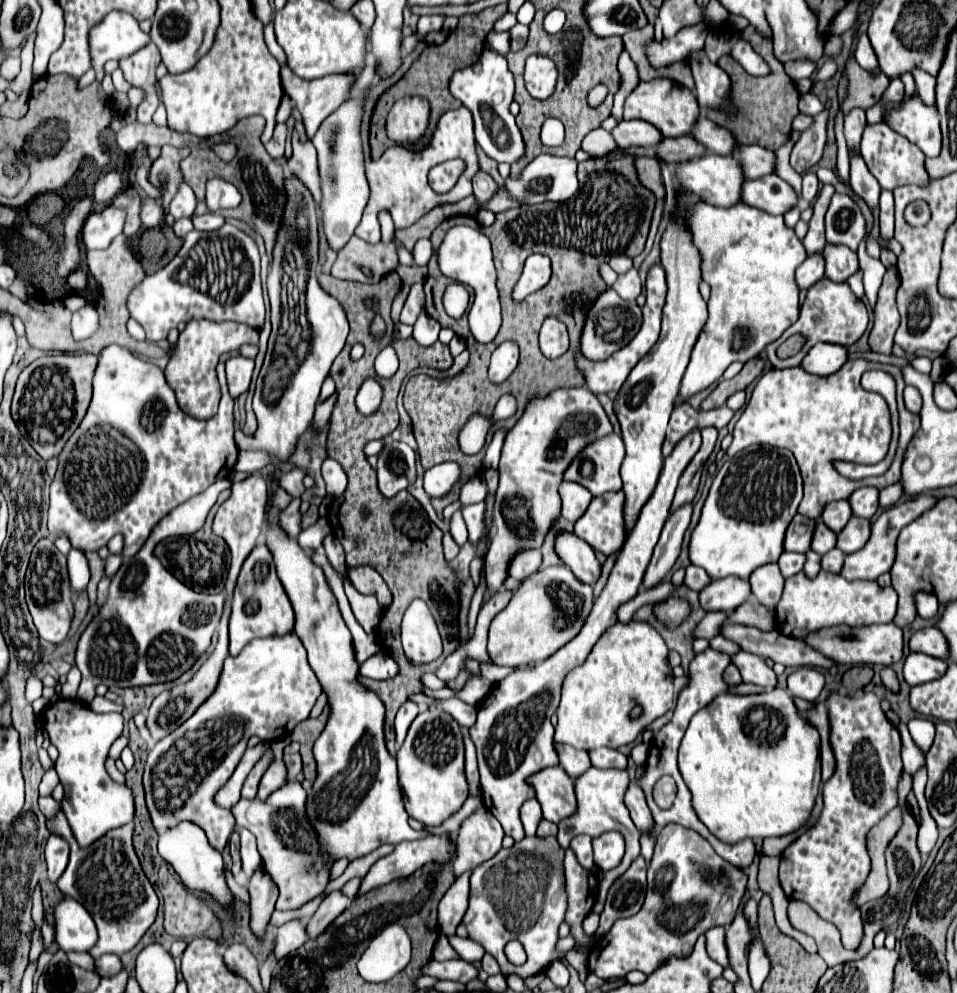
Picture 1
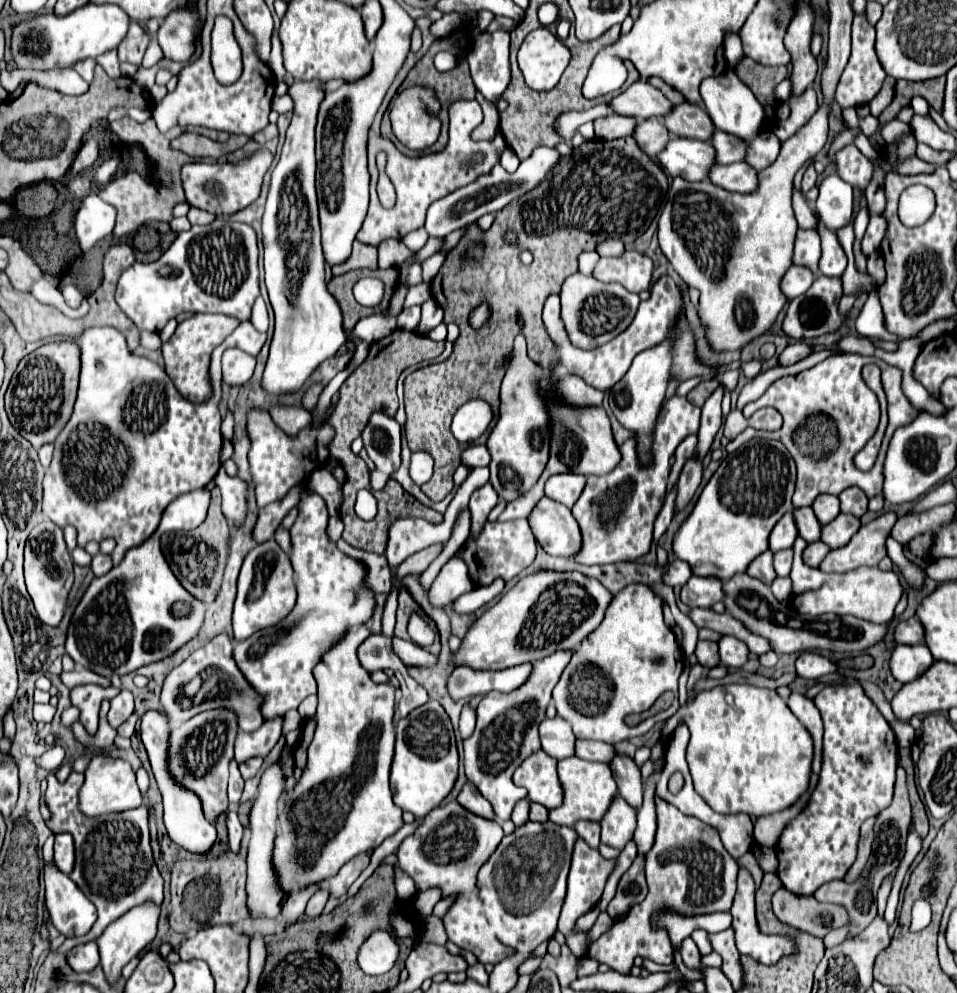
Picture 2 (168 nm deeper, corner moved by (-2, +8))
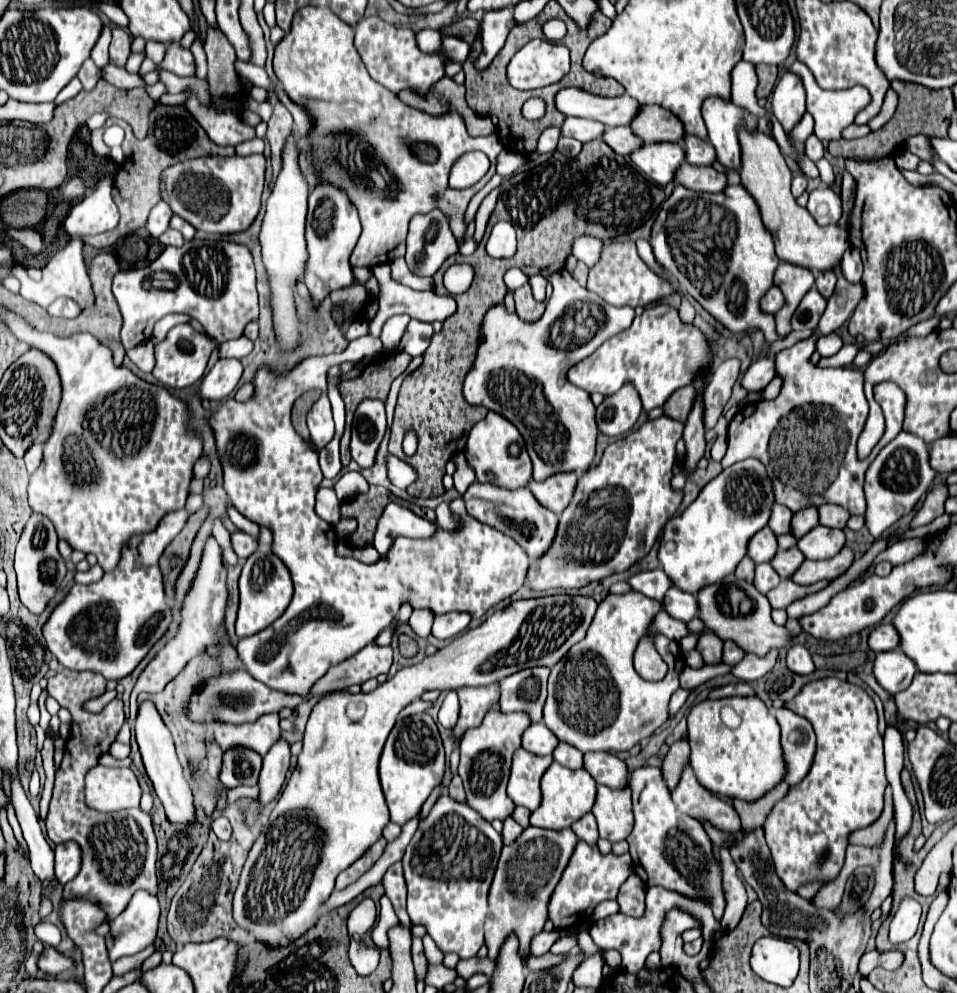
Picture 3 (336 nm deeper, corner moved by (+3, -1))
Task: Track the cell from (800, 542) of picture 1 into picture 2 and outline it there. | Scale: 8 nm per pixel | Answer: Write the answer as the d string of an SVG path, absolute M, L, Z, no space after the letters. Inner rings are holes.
M785 513L781 517L781 521L773 527L771 535L769 535L769 549L773 553L781 551L781 549L787 549L793 545L797 533L795 533L795 521L791 521L791 513Z

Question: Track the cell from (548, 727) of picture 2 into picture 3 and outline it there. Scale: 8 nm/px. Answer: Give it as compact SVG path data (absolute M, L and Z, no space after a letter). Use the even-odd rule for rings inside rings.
M530 724L528 730L522 736L522 748L532 752L532 754L552 754L552 750L560 744L560 740L556 738L556 734L546 728L544 724Z

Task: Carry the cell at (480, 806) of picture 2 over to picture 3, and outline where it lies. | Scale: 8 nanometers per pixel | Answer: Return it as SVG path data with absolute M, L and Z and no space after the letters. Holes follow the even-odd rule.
M458 774L452 778L452 784L450 784L450 798L454 798L456 802L464 802L464 800L466 800L466 792L464 792L464 788L462 788L462 780L460 780Z

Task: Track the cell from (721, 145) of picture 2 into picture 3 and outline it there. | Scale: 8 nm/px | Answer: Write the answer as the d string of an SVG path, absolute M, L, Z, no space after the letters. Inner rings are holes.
M686 136L684 138L684 148L686 148L686 160L688 164L694 166L712 166L716 162L714 146L698 136Z

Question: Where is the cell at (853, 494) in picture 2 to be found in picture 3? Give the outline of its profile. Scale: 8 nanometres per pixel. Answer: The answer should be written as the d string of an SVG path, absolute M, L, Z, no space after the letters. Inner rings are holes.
M822 504L818 506L820 512L820 524L828 528L846 528L846 522L850 518L850 512L844 506L834 504Z

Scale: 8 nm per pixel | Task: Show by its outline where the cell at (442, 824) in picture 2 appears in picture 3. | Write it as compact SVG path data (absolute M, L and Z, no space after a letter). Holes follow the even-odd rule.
M442 796L432 806L408 844L402 858L407 912L412 924L426 926L428 934L444 954L456 952L460 958L468 960L484 946L484 918L488 912L486 894L500 850L502 836L492 824L468 804L458 804L450 796Z

